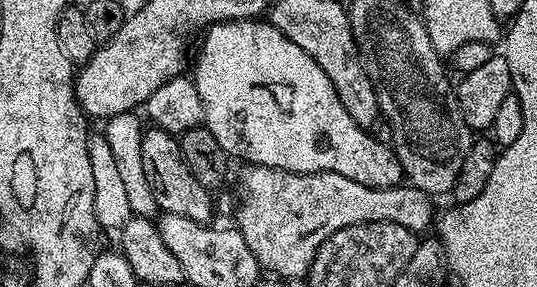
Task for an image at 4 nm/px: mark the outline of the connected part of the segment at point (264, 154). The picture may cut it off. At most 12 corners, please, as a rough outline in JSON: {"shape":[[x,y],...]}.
{"shape":[[265,19],[205,31],[203,124],[254,165],[402,184],[392,144]]}

